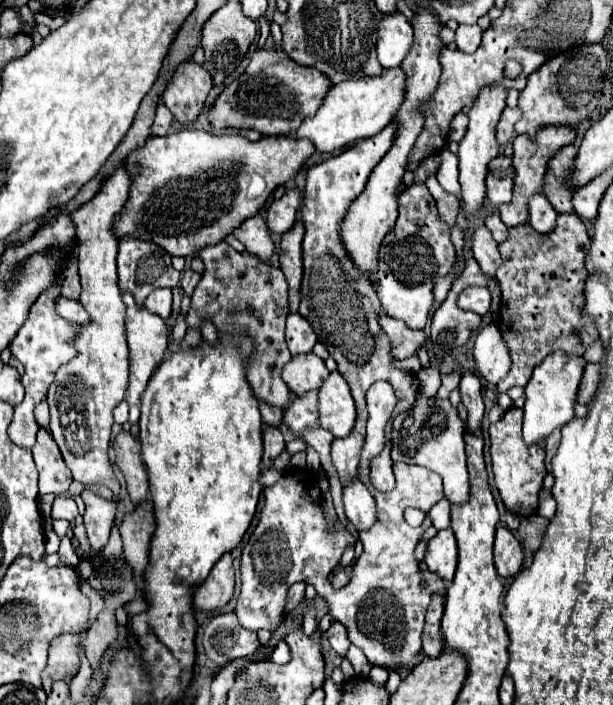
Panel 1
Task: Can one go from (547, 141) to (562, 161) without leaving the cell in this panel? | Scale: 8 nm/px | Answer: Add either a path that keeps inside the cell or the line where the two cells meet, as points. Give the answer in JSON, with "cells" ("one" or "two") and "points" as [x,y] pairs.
{"cells":"two","points":[[543,194],[544,179],[552,157],[560,149],[574,144]]}

